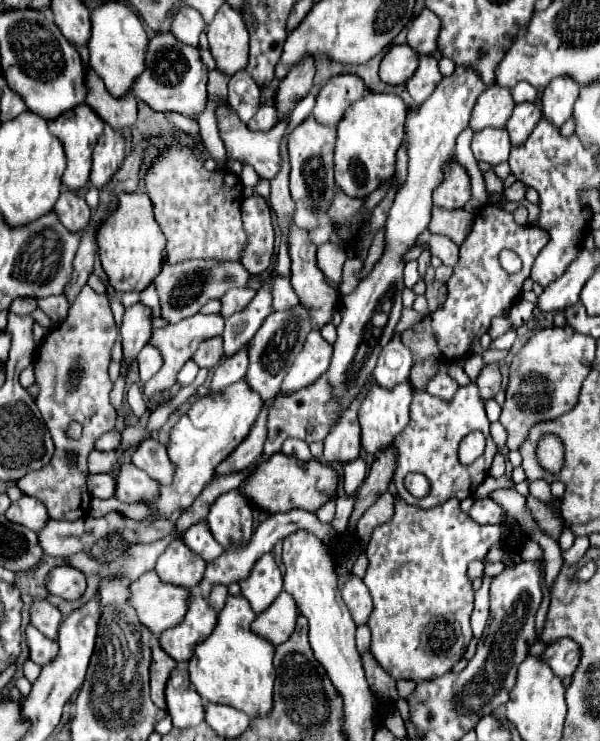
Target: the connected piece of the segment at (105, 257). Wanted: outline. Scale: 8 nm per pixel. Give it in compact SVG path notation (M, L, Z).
M122 193L118 197L120 205L114 215L106 219L106 223L98 231L98 247L100 247L100 261L102 269L108 275L110 285L120 291L144 291L162 269L164 255L166 255L166 237L154 221L152 201L146 193Z

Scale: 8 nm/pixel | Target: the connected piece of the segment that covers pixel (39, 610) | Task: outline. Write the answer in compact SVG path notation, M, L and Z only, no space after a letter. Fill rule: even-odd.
M34 601L30 607L30 621L50 639L58 637L58 627L62 623L62 613L48 601Z

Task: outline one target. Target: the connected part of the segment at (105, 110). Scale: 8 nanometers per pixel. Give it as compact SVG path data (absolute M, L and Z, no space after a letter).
M88 69L88 79L86 79L88 87L90 87L90 93L86 97L86 103L102 117L102 121L106 121L110 127L114 129L126 129L130 125L134 125L136 121L136 99L134 95L126 95L126 97L112 97L102 79L92 71Z

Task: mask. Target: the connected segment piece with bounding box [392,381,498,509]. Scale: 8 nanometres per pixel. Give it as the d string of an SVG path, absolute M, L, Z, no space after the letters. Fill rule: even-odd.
M472 381L460 387L450 401L432 397L426 391L416 393L410 405L410 423L402 433L394 437L392 449L396 451L398 457L398 465L394 469L394 483L398 495L406 503L430 509L432 505L440 505L450 497L458 499L470 497L476 491L476 487L486 479L492 459L498 453L498 447L490 435L490 421L484 411L484 401L482 397L478 397L478 385L474 385ZM472 431L482 431L486 435L486 451L472 465L462 465L458 459L458 445ZM438 441L442 443L438 445ZM408 473L422 473L430 481L430 493L426 497L414 497L404 489L404 477Z

